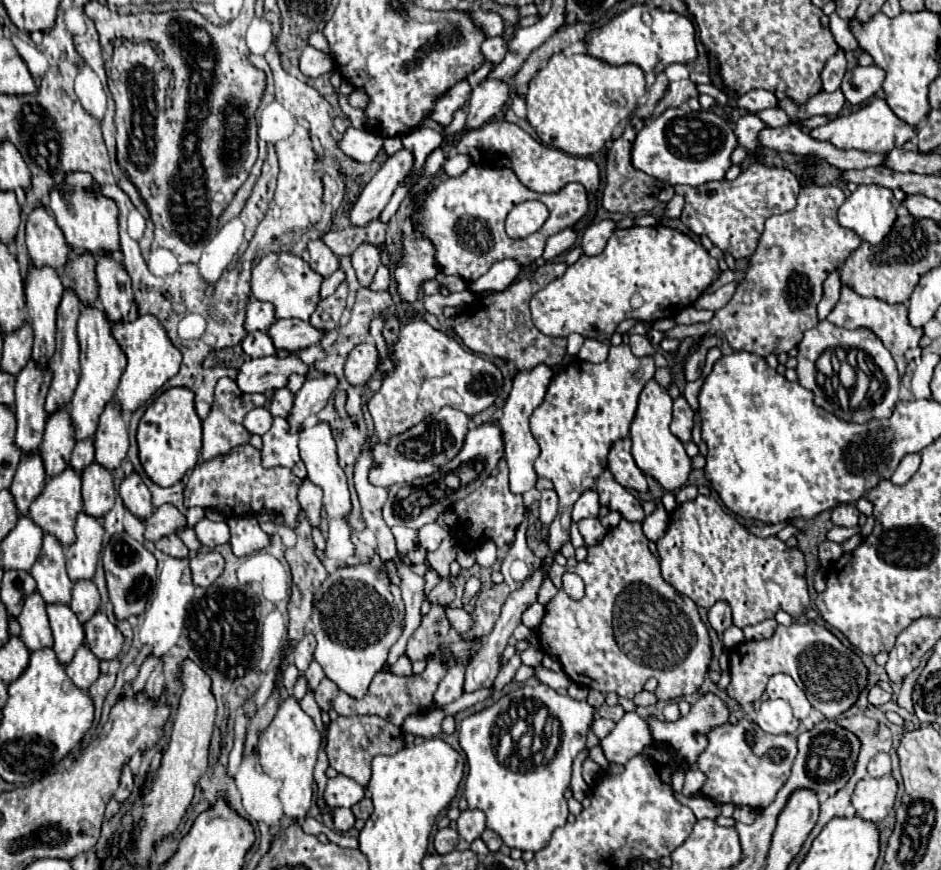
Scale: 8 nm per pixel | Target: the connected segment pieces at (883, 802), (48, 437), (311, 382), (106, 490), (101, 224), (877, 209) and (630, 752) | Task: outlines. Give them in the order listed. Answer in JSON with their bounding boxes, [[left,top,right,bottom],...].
[[851,775,897,823],[37,407,75,479],[287,375,339,431],[83,463,115,519],[49,173,119,255],[839,185,897,245],[601,713,655,763]]

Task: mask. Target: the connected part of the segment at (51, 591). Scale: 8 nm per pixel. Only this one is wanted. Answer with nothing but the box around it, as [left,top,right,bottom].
[29,535,73,605]

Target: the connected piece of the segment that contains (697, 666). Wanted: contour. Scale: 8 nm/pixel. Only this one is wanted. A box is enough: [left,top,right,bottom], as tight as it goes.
[537,519,713,703]

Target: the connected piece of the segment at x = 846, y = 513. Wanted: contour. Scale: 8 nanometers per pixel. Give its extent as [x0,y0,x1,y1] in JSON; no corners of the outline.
[831,503,859,527]

